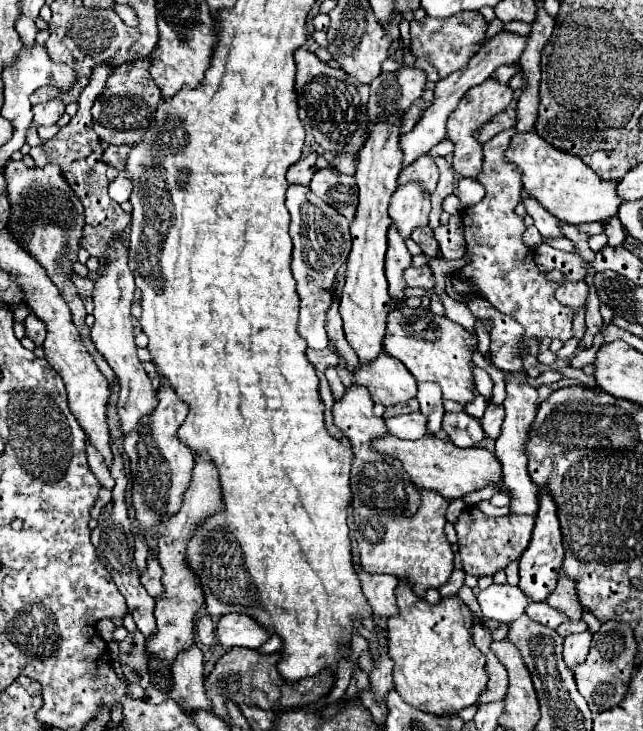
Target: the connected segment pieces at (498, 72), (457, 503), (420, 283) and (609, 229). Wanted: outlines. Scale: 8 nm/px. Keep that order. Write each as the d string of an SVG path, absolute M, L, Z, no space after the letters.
M513 63L513 65L501 65L501 69L495 69L493 77L497 77L503 83L507 83L515 73L517 73L517 63Z
M454 499L450 502L450 505L447 509L446 519L451 523L455 523L461 511L466 508L467 505L463 502L462 499Z
M429 265L409 267L409 269L405 271L405 281L407 281L409 287L423 287L425 291L429 291L429 289L435 287L435 277L433 277Z
M611 217L605 223L605 235L609 237L609 245L611 247L619 247L625 241L625 231L621 229L621 223L619 223L617 217Z

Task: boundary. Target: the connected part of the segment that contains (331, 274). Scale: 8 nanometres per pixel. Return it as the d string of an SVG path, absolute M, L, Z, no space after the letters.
M289 185L285 205L291 213L289 235L293 239L293 261L291 271L297 281L297 293L301 299L299 325L297 331L305 339L309 349L327 349L329 339L325 331L327 309L333 303L331 287L337 275L337 269L347 261L351 251L349 221L337 213L331 205L321 201L309 187Z

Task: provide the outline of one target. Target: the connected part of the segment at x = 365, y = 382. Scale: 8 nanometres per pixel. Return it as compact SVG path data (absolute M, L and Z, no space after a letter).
M381 351L375 361L359 363L353 373L355 385L363 385L375 403L385 407L407 403L417 393L413 375L395 357Z

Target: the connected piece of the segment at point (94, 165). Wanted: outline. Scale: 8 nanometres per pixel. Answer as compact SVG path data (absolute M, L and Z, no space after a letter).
M101 65L101 67L93 69L93 77L91 77L89 85L83 89L81 97L77 99L79 101L77 115L63 129L59 129L59 133L51 141L43 143L41 147L33 147L29 151L29 155L33 157L33 161L39 167L45 167L49 163L57 163L61 167L63 179L69 183L73 193L77 197L81 197L79 201L85 207L85 225L83 225L83 235L81 235L81 247L87 249L93 257L97 257L101 263L105 263L105 249L109 247L109 241L113 237L121 235L131 221L131 215L125 213L119 207L119 203L111 201L111 197L107 195L107 187L109 187L109 179L105 177L107 165L103 165L103 161L101 161L103 147L101 147L99 137L93 131L93 123L91 123L93 101L101 93L101 89L105 87L109 73L111 73L109 65Z

